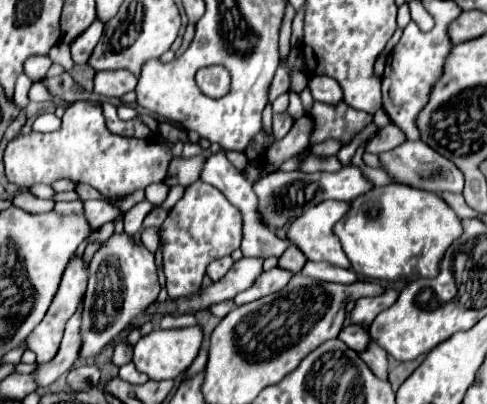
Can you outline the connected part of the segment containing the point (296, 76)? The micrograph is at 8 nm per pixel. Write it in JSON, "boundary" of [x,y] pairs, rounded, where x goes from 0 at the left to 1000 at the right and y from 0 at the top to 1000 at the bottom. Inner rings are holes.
{"boundary":[[[600,176],[595,193],[598,208],[593,225],[608,225],[608,230],[616,233],[618,225],[632,213],[632,191],[616,181],[616,176]]]}

